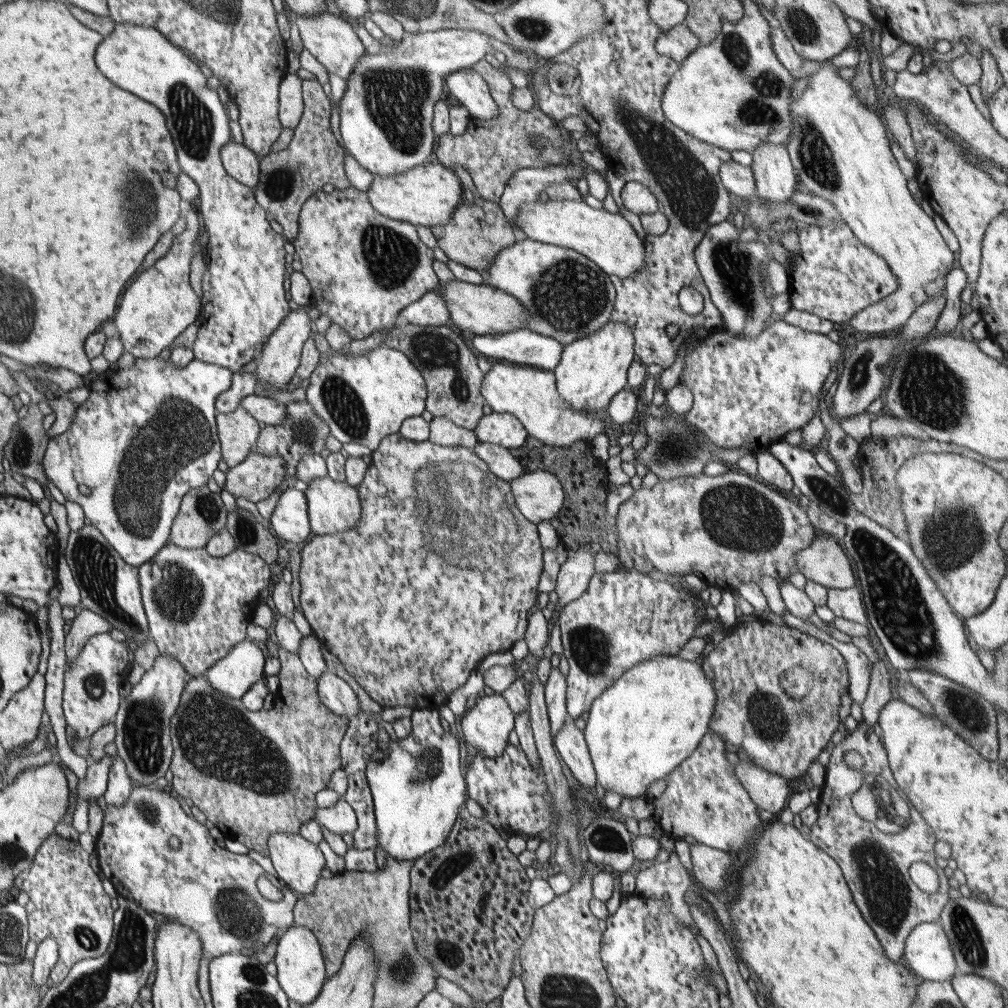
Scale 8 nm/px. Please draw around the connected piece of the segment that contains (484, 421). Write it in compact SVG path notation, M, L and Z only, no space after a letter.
M510 413L485 414L475 426L480 443L494 443L504 448L520 448L528 438L524 425Z

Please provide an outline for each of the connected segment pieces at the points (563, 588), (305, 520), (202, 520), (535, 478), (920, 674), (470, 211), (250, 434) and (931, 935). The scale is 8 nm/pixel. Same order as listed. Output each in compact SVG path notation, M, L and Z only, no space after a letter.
M582 543L575 551L571 551L566 562L561 564L554 590L558 594L558 605L552 605L556 615L563 606L584 594L595 573L596 554L590 550L590 543Z
M286 485L272 513L270 529L281 540L304 542L312 532L306 493Z
M208 485L189 490L174 521L169 543L190 549L207 546L213 536L227 524L227 513L221 493L211 492Z
M550 472L522 474L509 482L520 512L537 525L554 518L564 504L564 490Z
M914 669L903 673L904 677L930 702L935 716L952 729L970 747L973 747L985 760L998 762L998 726L997 713L990 702L986 702L980 694L944 678L934 671Z
M482 196L473 199L474 202L470 204L468 200L462 198L456 205L456 211L452 213L448 224L430 227L430 230L437 240L438 247L447 254L450 260L482 273L492 267L496 255L501 250L518 241L519 235L510 227L508 218L499 205L482 199Z
M241 406L232 412L217 414L222 441L222 458L229 467L241 464L254 450L261 434L258 419Z
M924 922L907 936L902 963L926 981L950 981L957 974L954 957L942 926Z

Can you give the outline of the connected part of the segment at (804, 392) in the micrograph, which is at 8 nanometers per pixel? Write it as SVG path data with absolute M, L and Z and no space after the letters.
M786 321L770 322L770 324L767 324L766 329L762 331L762 335L758 335L754 339L752 337L746 337L746 335L744 337L742 335L740 337L738 335L730 335L728 329L724 327L704 333L701 337L703 340L699 340L698 345L687 352L687 365L680 379L680 383L692 391L693 405L688 412L680 414L679 417L682 417L690 426L693 426L698 434L702 434L708 442L712 441L720 448L750 448L752 454L755 455L763 451L768 451L772 439L783 438L791 430L802 429L810 422L810 419L816 414L819 408L818 394L822 390L824 382L828 380L828 376L832 372L832 367L836 366L839 372L842 367L841 363L844 361L842 348L836 342L832 342L828 336L801 330L796 326L788 324Z

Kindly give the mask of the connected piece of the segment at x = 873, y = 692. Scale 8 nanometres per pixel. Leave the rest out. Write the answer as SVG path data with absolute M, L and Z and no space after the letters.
M883 661L873 664L866 701L862 705L864 724L873 725L878 722L880 710L893 698L890 688L890 674Z

